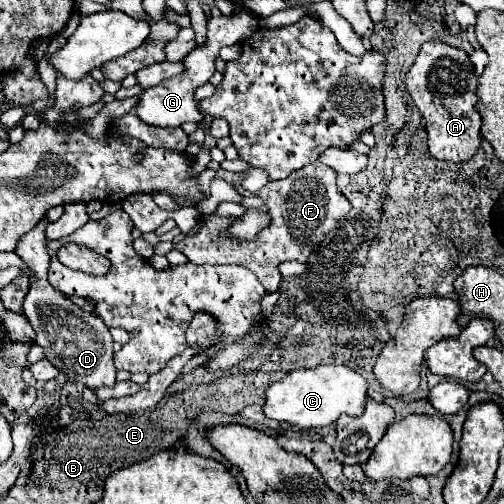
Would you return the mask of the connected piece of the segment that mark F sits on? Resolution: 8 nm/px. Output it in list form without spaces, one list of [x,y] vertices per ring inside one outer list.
[[[314,162],[306,168],[294,170],[288,178],[268,182],[258,196],[268,206],[272,216],[272,224],[258,234],[256,240],[228,240],[220,236],[222,228],[228,228],[232,218],[220,216],[206,216],[202,230],[196,236],[186,236],[184,240],[176,242],[174,248],[180,250],[188,262],[194,264],[238,264],[248,268],[256,274],[260,284],[274,292],[280,286],[280,272],[278,266],[286,260],[306,262],[310,252],[324,240],[324,236],[336,228],[338,220],[342,220],[350,212],[350,202],[342,192],[336,188],[336,172],[326,168],[320,162]]]

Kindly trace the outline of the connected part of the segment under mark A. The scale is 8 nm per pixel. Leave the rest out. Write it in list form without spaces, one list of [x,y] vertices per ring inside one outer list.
[[[440,40],[426,42],[416,56],[416,62],[412,64],[410,72],[406,74],[406,88],[422,116],[428,134],[430,154],[446,162],[470,160],[482,142],[482,120],[474,108],[474,104],[478,102],[476,76],[468,54],[460,48],[442,44]]]

